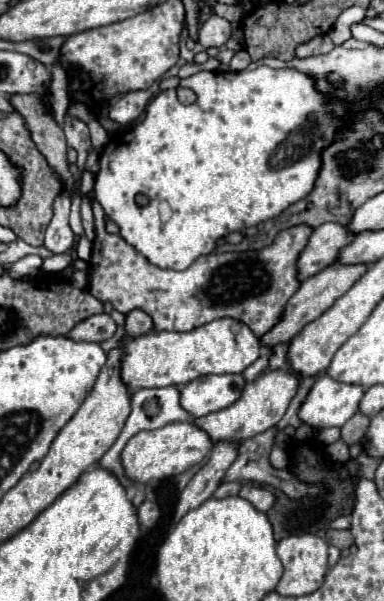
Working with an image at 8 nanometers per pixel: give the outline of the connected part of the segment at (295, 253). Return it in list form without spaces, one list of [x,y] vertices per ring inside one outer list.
[[[93,192],[87,194],[95,214],[95,240],[89,260],[89,292],[101,302],[111,302],[115,310],[127,314],[133,308],[145,310],[155,324],[155,332],[177,330],[187,332],[199,328],[211,320],[231,316],[247,324],[257,338],[267,334],[281,318],[287,300],[297,292],[299,280],[295,280],[295,260],[307,246],[307,236],[313,228],[307,224],[287,228],[263,250],[247,252],[211,252],[199,256],[187,270],[163,270],[143,258],[131,244],[119,234],[105,230],[105,212],[95,200]]]

